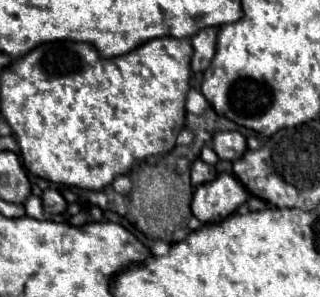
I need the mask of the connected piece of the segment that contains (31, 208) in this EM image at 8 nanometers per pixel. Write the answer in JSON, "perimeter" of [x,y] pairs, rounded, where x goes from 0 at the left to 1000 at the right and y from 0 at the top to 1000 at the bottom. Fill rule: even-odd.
{"perimeter":[[[94,653],[94,660],[88,660],[88,673],[75,680],[75,694],[81,694],[81,721],[88,721],[88,727],[100,727],[100,734],[119,734],[119,741],[131,741],[131,734],[138,734],[131,680],[125,680],[125,667],[119,667],[119,660]]]}

